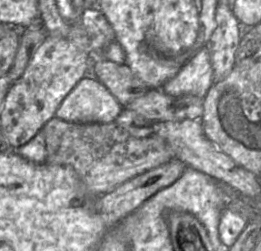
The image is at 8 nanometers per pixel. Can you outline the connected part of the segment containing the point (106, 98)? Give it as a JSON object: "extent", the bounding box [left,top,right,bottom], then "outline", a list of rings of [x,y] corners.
{"extent":[55,74,123,123],"outline":[[[87,74],[65,96],[55,117],[72,123],[111,123],[123,106],[92,74]]]}

